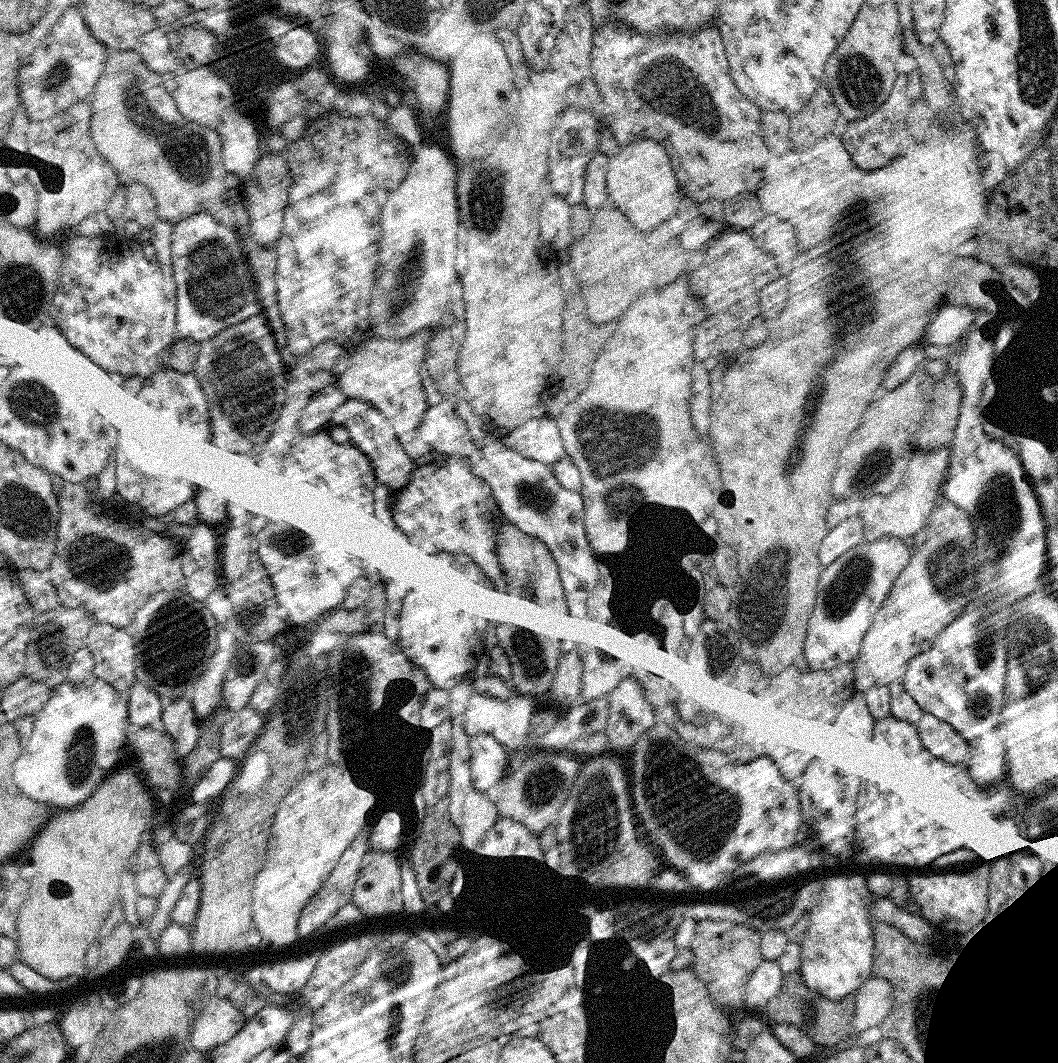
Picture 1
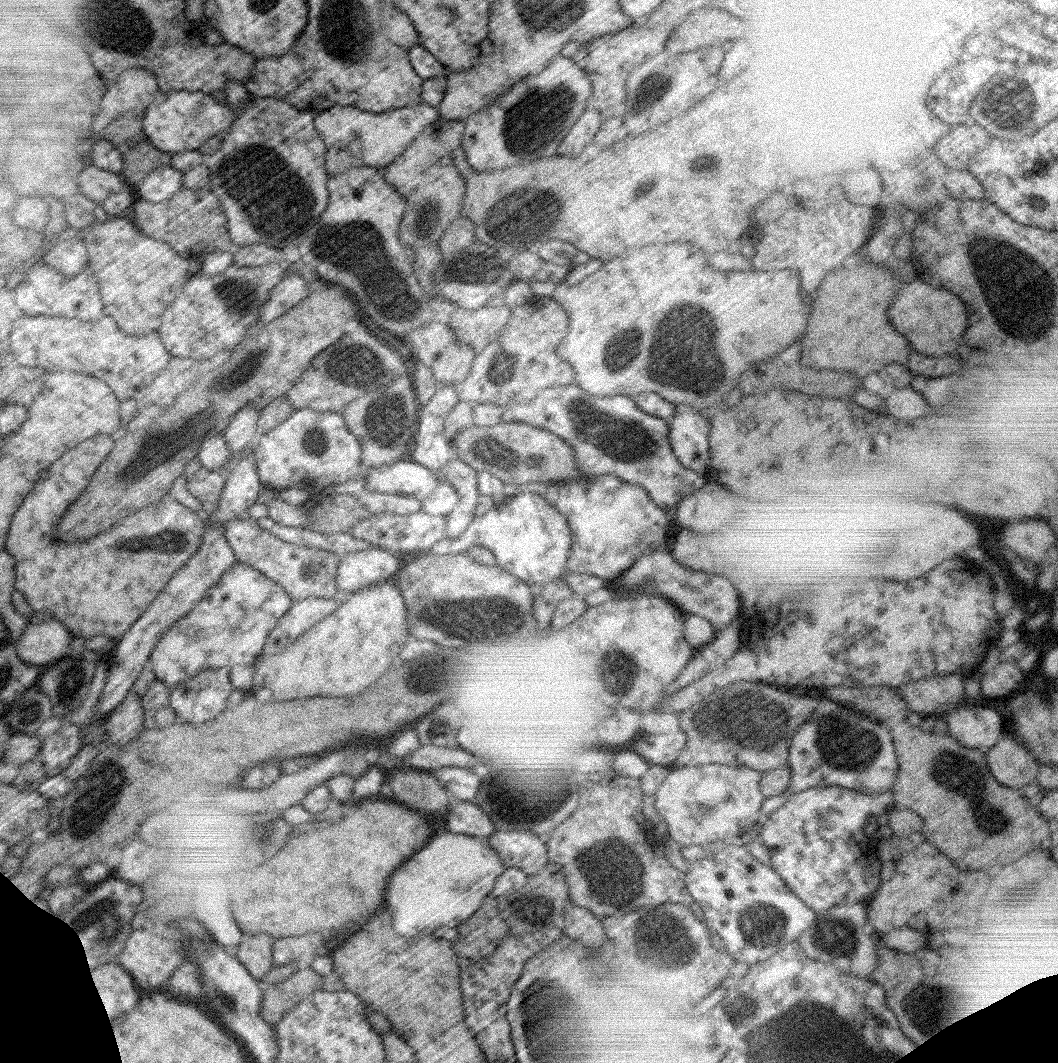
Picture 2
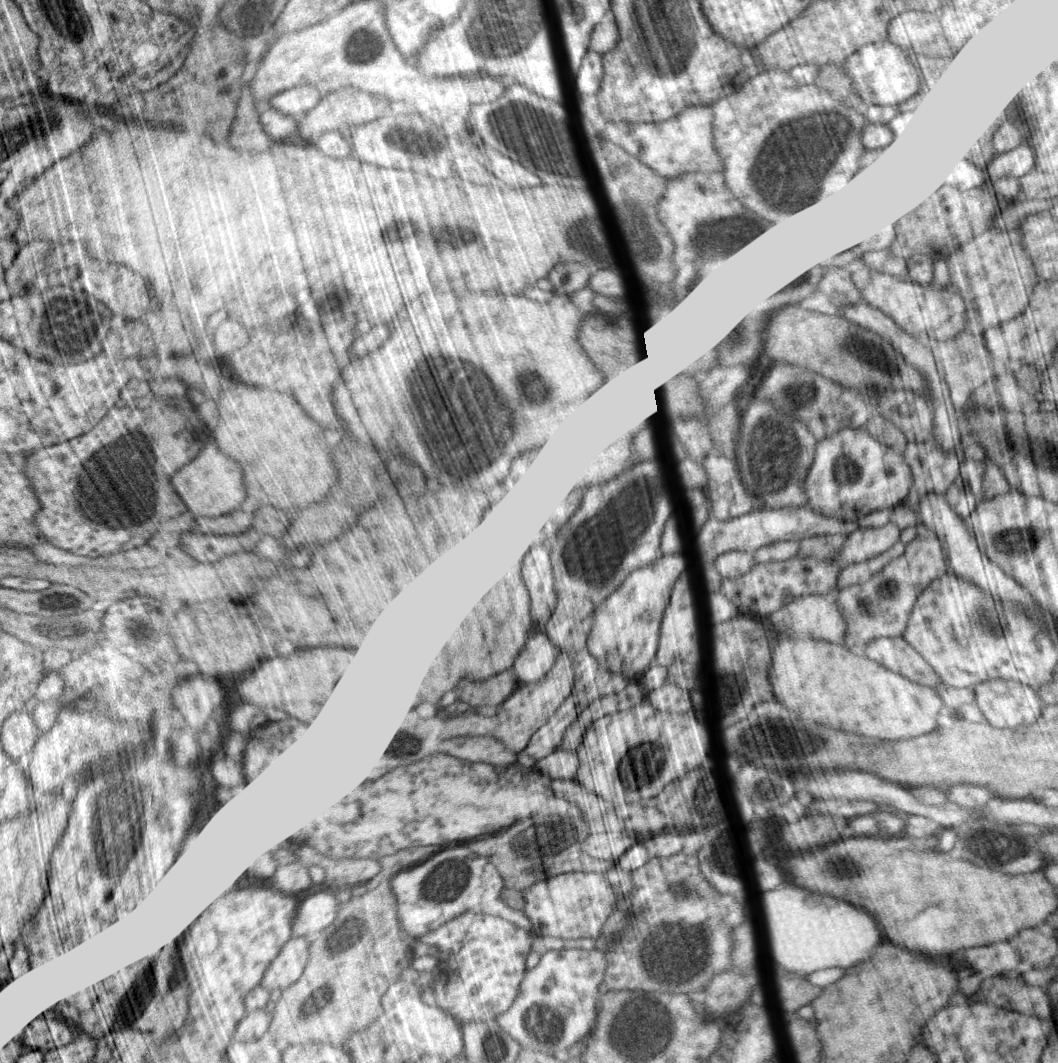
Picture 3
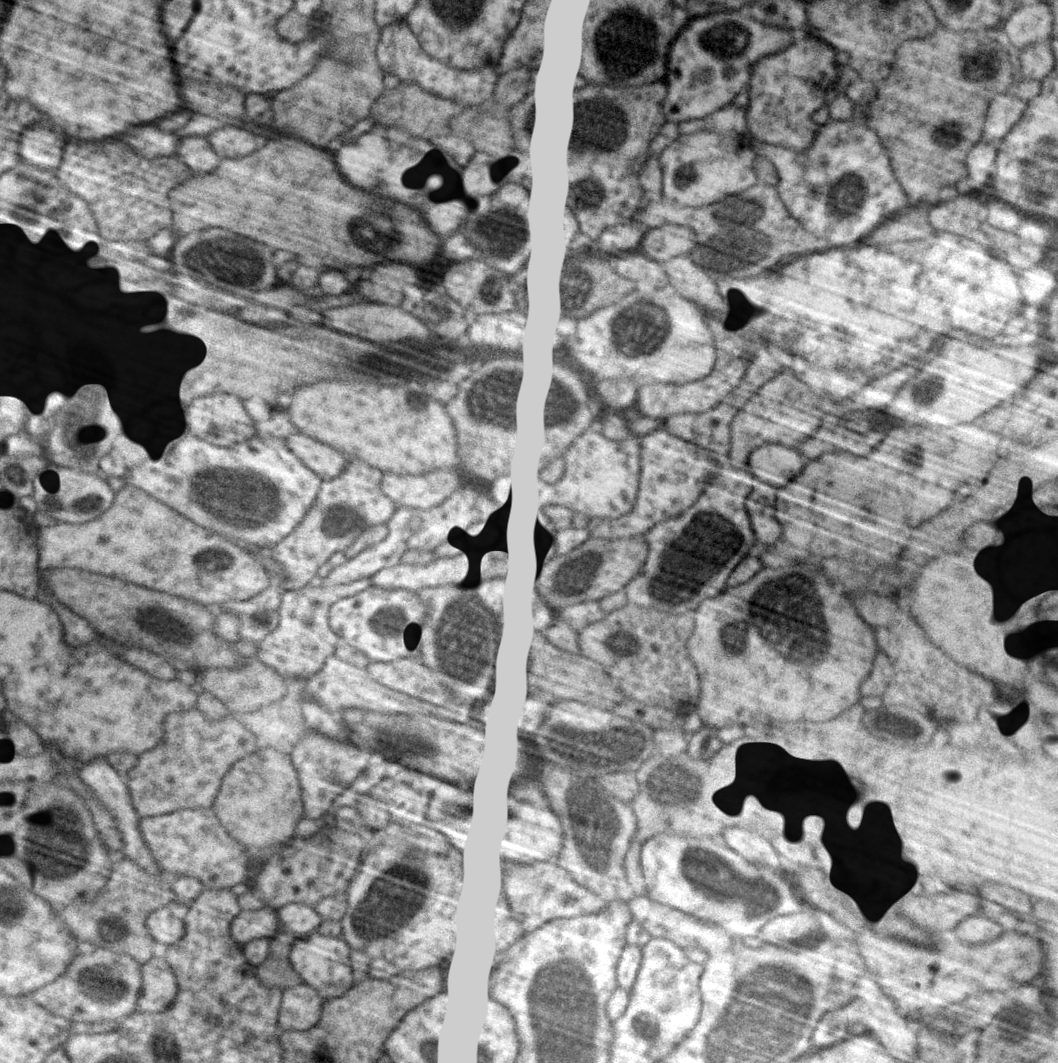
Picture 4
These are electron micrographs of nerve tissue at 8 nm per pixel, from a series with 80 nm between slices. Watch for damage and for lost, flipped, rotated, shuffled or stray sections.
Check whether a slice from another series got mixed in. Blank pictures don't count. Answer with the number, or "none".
none

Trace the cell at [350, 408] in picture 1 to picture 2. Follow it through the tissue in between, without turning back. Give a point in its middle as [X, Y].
[710, 596]

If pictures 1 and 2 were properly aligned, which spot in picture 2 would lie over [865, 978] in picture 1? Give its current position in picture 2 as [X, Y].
[160, 94]

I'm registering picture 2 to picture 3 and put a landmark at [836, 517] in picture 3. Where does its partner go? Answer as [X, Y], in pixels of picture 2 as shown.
[333, 482]

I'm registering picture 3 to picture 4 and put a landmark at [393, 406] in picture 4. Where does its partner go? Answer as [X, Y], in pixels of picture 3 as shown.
[819, 704]

